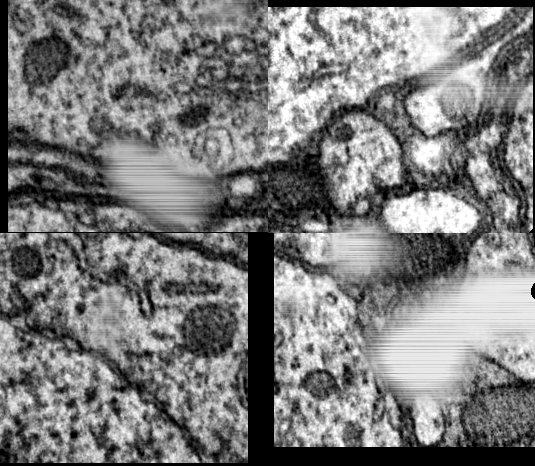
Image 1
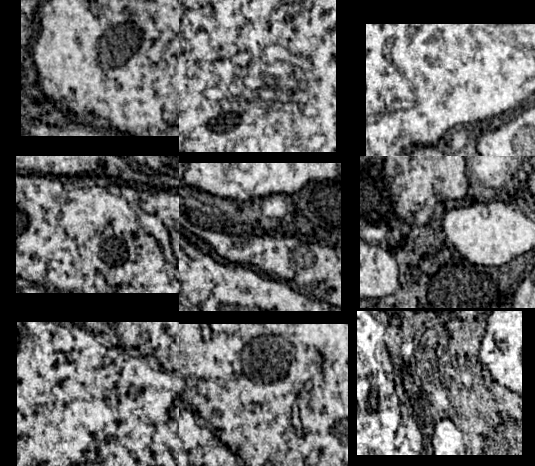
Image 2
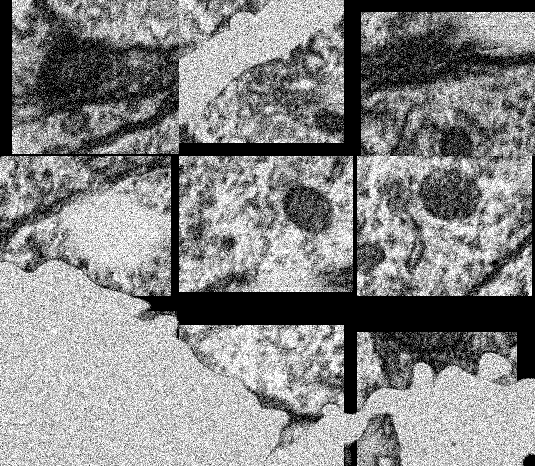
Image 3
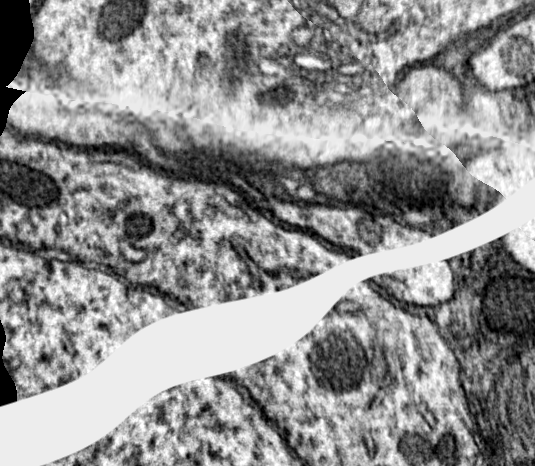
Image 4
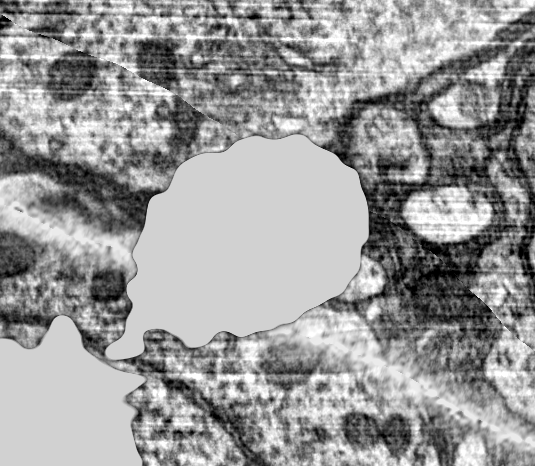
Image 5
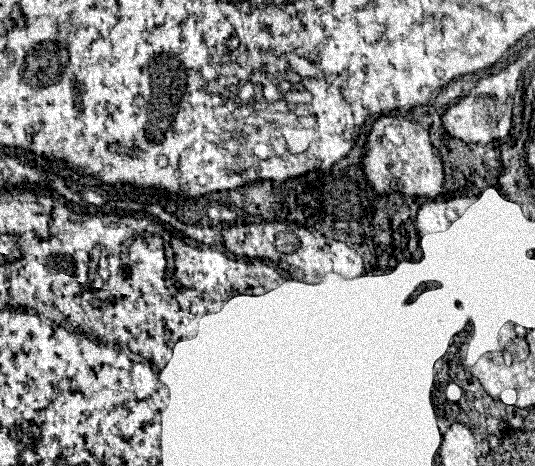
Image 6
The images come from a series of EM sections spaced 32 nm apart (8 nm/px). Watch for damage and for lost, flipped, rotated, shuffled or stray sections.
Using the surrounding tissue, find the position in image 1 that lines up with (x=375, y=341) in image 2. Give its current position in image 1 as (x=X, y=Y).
(x=348, y=316)

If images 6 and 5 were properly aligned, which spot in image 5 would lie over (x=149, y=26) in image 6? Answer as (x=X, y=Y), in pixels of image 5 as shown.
(x=138, y=15)

